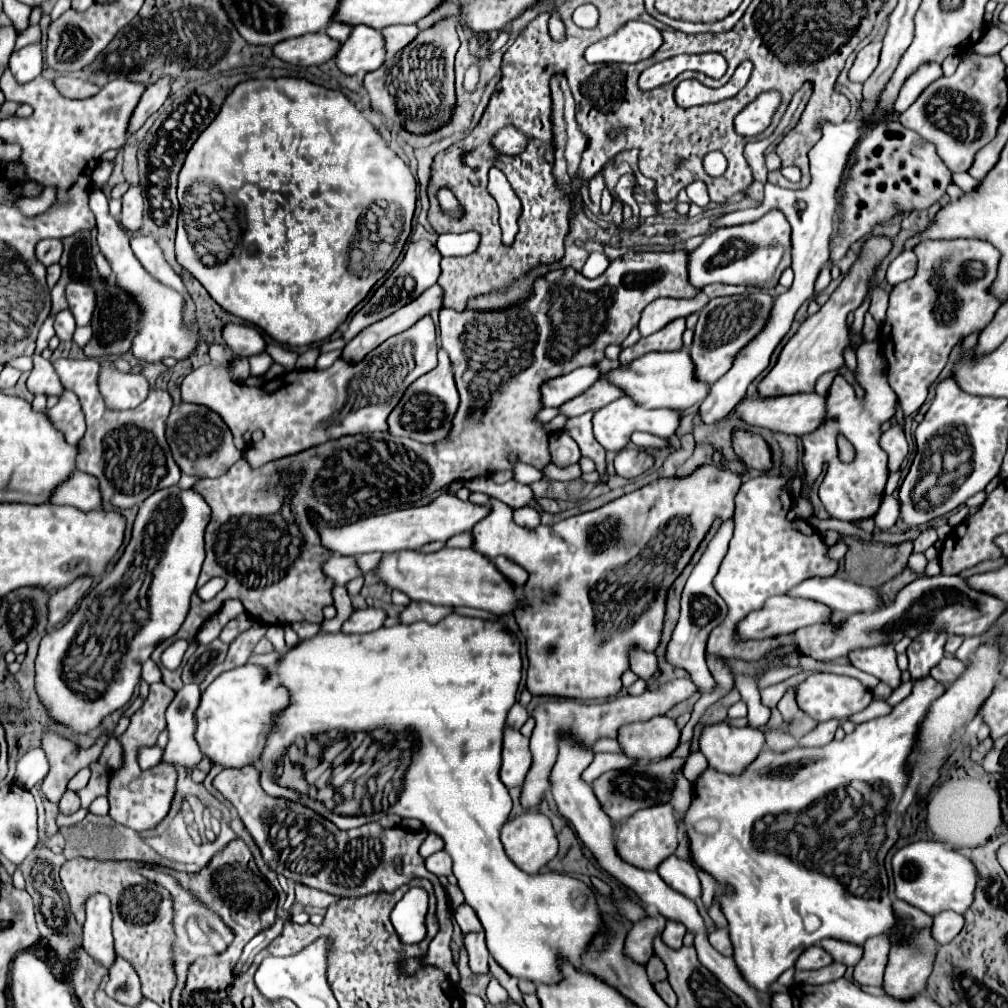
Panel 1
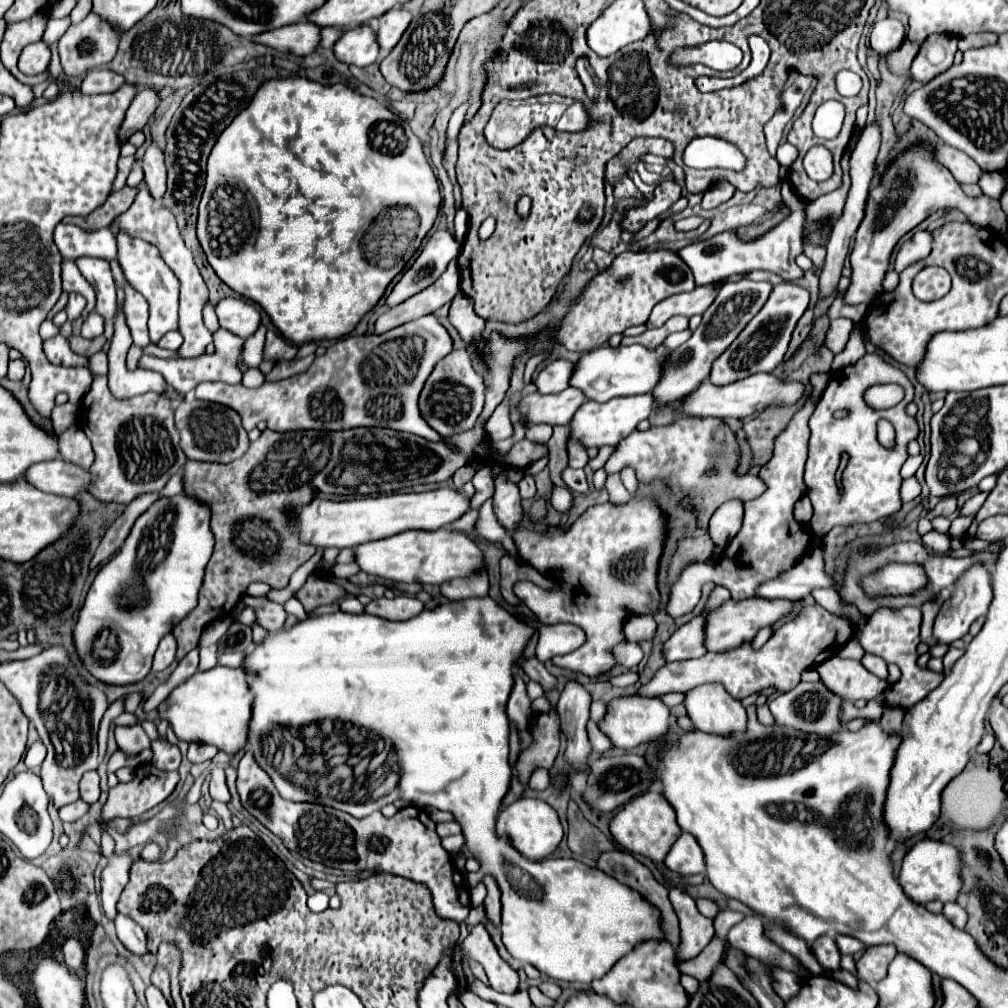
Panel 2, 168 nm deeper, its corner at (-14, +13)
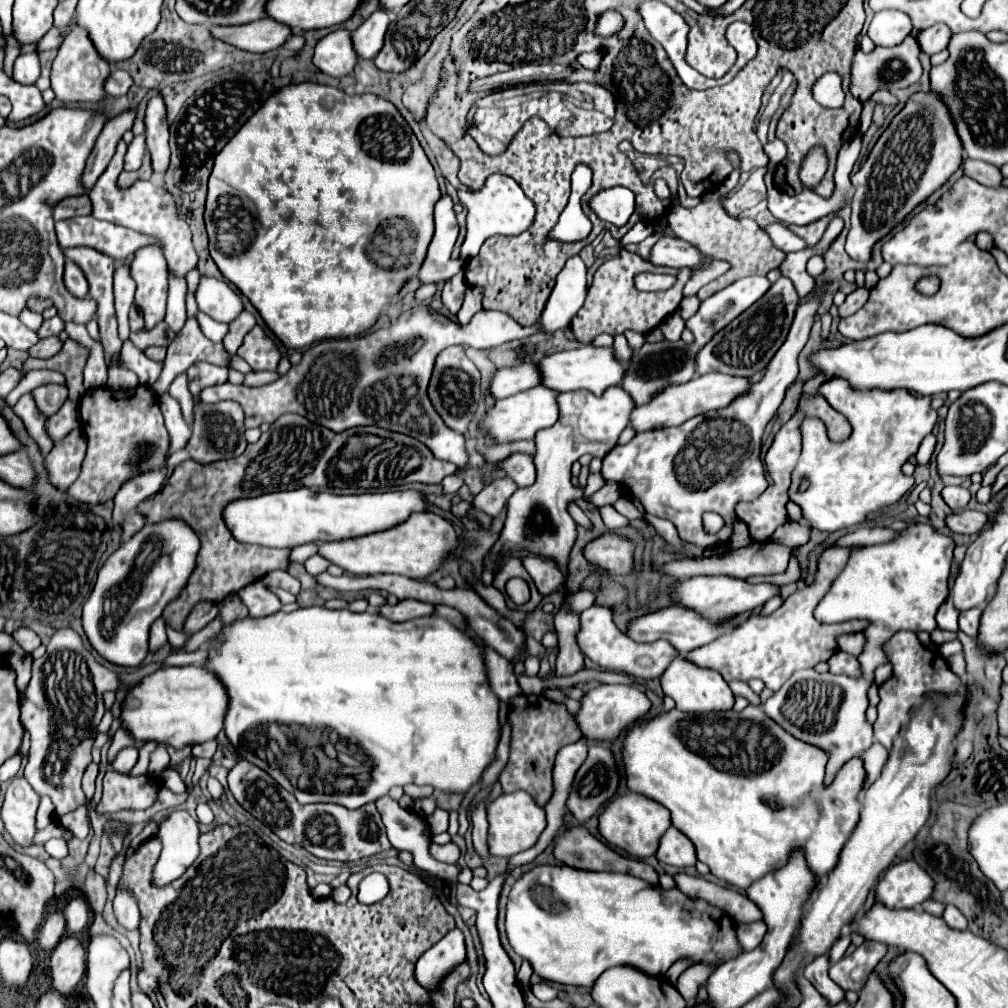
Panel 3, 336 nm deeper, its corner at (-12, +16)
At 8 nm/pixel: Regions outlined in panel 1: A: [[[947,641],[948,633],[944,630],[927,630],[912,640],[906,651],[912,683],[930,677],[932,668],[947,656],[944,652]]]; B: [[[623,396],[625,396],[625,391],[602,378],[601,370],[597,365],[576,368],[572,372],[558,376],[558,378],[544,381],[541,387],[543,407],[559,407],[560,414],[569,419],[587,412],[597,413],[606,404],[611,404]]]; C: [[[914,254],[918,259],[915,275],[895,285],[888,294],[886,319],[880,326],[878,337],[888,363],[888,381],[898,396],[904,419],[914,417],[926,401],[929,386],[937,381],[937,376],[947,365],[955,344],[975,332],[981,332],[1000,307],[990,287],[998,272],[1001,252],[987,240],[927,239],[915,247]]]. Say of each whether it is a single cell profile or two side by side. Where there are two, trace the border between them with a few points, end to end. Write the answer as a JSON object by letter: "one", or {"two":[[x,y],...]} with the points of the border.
{"A":"one","B":{"two":[[601,378],[598,378],[577,395],[566,400],[559,407]]},"C":"one"}

